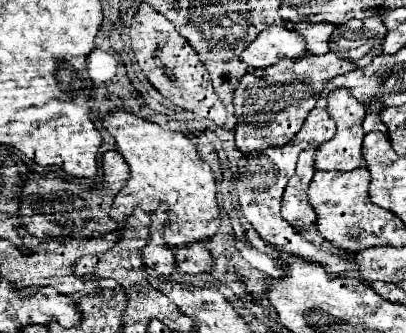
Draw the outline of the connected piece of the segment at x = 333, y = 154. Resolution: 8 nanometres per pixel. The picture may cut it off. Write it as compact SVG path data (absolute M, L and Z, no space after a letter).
M334 89L328 95L328 113L330 117L336 121L336 135L319 147L316 153L316 169L336 169L336 171L352 171L358 167L366 167L366 159L362 157L362 139L364 139L364 131L362 131L362 121L366 117L366 111L362 107L362 103L358 103L350 89Z

